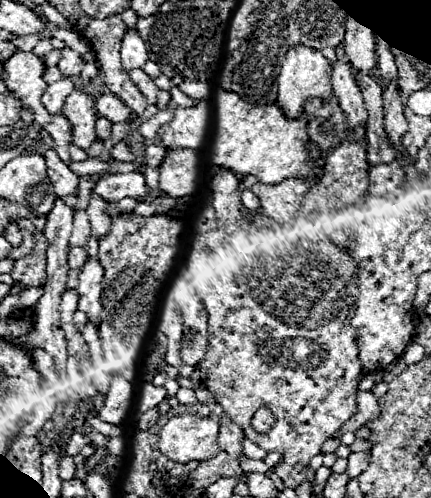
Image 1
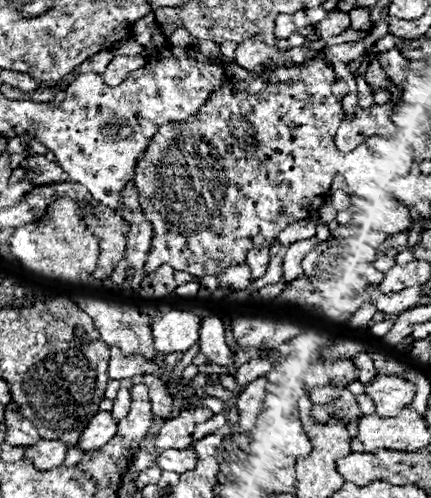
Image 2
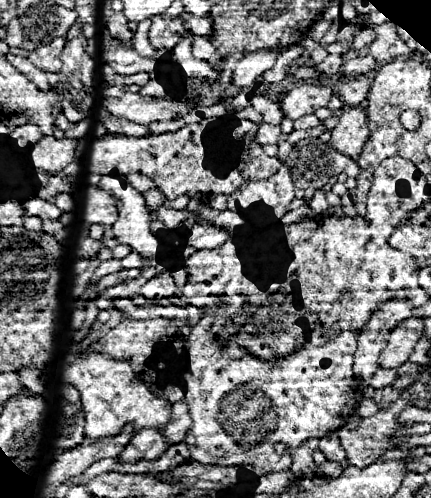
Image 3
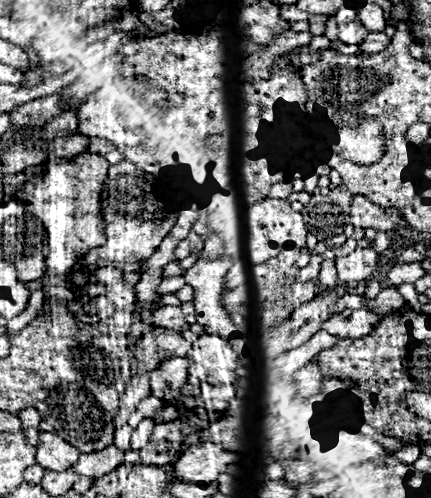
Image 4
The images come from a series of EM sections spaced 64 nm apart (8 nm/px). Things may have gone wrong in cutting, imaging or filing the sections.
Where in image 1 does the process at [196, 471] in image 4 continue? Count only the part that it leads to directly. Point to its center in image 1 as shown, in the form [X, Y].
[77, 109]

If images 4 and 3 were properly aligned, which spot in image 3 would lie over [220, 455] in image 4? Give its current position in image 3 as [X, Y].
[61, 149]

